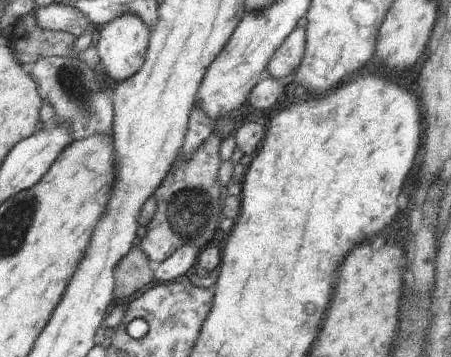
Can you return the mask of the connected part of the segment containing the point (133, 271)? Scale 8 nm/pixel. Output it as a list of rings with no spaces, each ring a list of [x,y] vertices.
[[[139,246],[131,250],[117,263],[114,268],[116,287],[115,298],[129,298],[154,280],[153,270],[149,266],[148,256]]]

